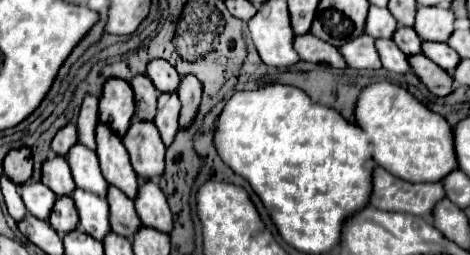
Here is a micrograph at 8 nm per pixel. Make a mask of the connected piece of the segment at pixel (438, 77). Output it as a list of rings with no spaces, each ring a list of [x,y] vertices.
[[[416,54],[416,56],[408,56],[408,64],[410,64],[412,72],[420,78],[420,82],[430,90],[430,94],[434,94],[434,96],[450,94],[452,76],[446,74],[440,66],[432,64],[432,60],[428,60],[422,54]]]

